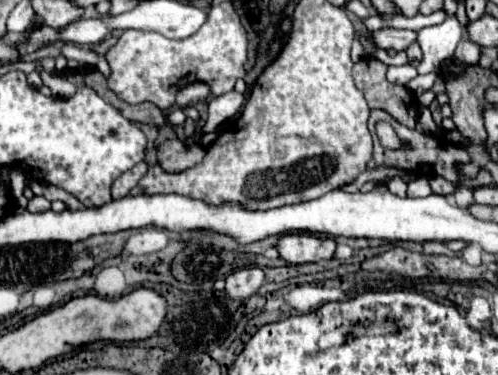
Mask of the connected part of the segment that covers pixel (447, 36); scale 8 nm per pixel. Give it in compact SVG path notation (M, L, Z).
M447 18L439 26L423 28L417 32L417 40L423 50L423 60L417 66L419 74L429 74L433 70L439 70L441 62L453 56L455 46L463 38L463 28L457 20Z

